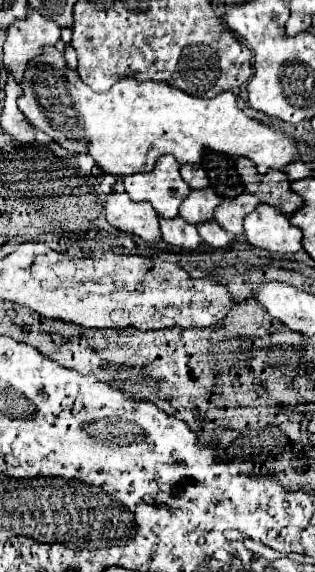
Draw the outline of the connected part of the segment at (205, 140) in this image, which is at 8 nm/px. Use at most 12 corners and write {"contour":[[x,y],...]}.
{"contour":[[47,46],[19,110],[109,174],[203,152],[259,174],[299,160],[295,138],[167,82],[95,94]]}

